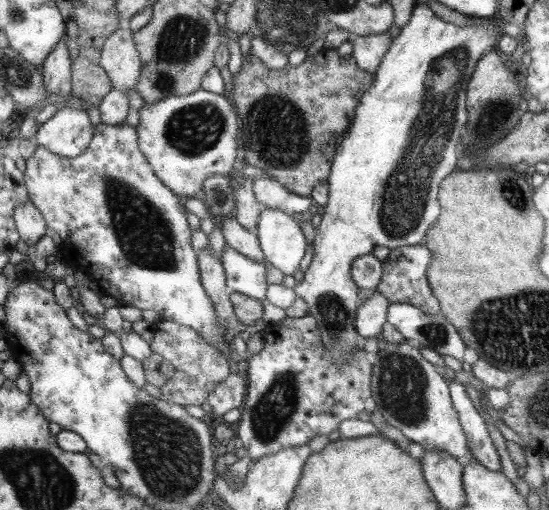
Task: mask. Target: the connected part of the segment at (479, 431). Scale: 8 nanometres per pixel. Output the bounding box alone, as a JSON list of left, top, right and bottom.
[451,379,501,472]

